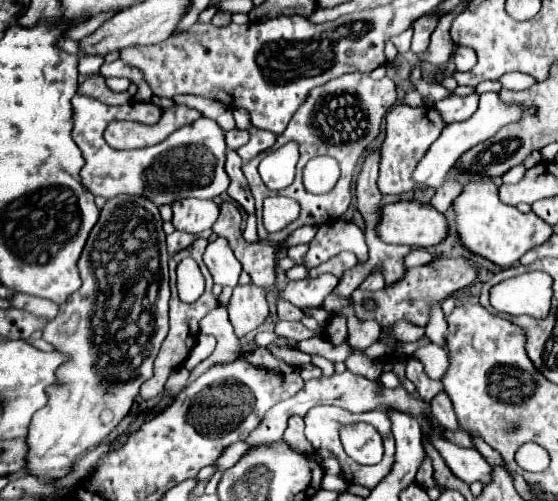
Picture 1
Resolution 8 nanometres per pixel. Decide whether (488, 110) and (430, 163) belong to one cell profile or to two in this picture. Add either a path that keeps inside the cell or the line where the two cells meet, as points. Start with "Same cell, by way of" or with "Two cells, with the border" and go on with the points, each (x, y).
Same cell, by way of (465, 141)

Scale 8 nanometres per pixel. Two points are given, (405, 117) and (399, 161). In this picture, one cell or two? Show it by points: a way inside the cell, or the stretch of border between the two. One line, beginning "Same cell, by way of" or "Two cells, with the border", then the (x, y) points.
Same cell, by way of (400, 151)

